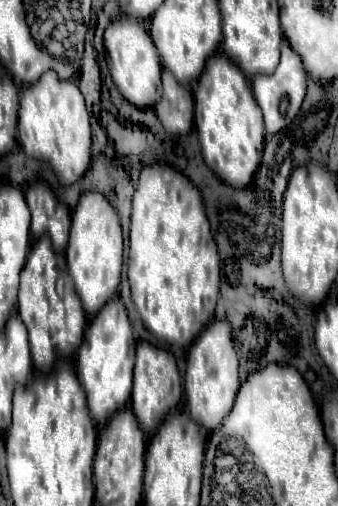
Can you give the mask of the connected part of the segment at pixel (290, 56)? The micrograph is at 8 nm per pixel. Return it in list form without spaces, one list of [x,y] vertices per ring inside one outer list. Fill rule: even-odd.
[[[283,40],[281,44],[281,62],[279,66],[275,68],[273,74],[259,74],[259,76],[253,76],[251,78],[253,82],[253,94],[255,94],[255,100],[259,104],[259,108],[263,110],[263,120],[265,120],[265,132],[269,136],[273,136],[275,132],[279,132],[281,128],[289,126],[299,108],[301,108],[301,102],[305,98],[305,90],[307,90],[307,70],[303,66],[303,60],[301,56],[291,48],[291,44],[287,40]]]

